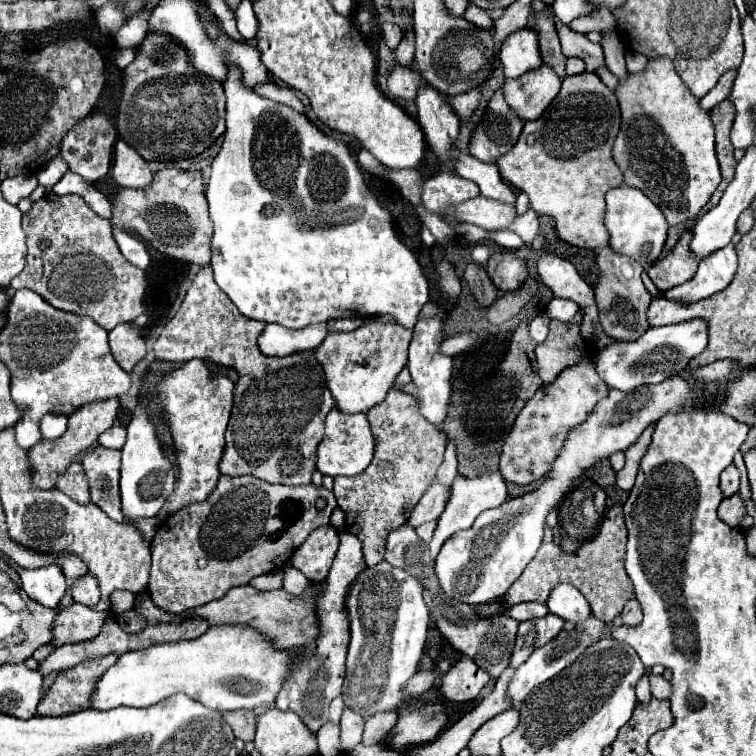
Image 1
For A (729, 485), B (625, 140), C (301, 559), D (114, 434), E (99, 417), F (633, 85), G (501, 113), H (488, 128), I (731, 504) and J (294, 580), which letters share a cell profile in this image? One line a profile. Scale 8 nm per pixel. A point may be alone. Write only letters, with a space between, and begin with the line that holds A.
A
B F
C
D
E
G H
I
J

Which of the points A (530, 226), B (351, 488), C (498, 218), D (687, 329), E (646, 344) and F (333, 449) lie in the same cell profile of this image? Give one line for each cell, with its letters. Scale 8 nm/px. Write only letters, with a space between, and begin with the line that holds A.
A
B
C
D E
F

